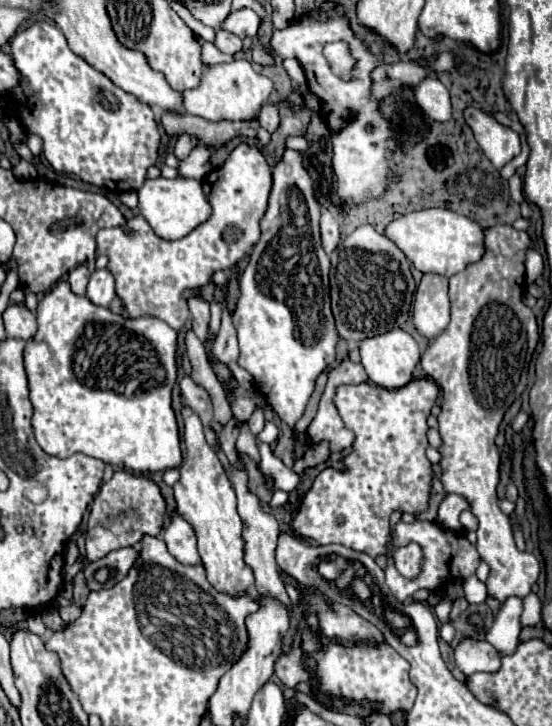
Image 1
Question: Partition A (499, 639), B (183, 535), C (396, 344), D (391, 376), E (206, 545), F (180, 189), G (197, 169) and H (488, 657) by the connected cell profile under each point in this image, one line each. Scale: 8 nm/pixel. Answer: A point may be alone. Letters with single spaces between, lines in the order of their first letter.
A
B
C D
E
F
G
H

